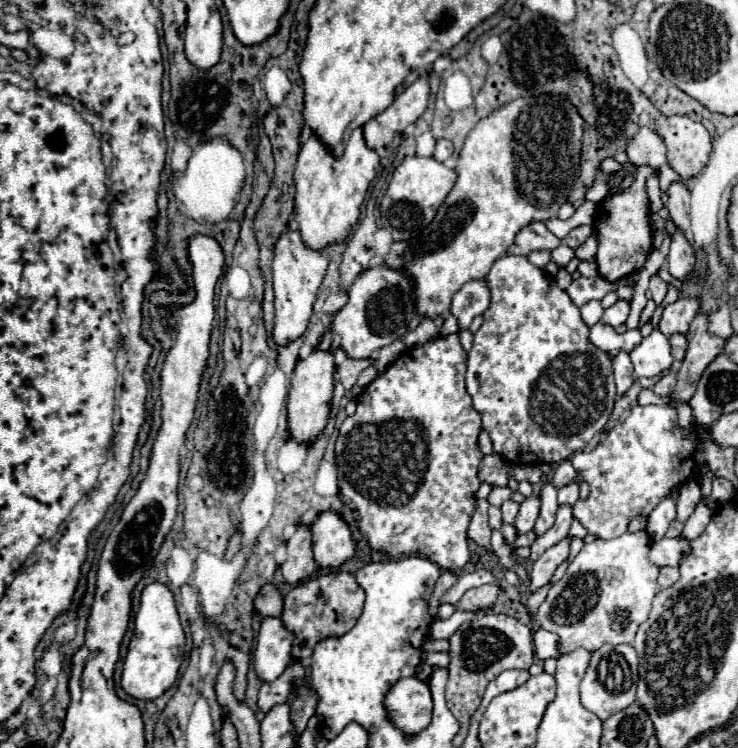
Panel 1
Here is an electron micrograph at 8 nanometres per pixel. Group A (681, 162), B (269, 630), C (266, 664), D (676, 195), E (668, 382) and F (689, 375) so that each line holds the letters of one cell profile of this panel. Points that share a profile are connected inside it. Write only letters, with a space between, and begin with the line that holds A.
A
B C
D
E
F

